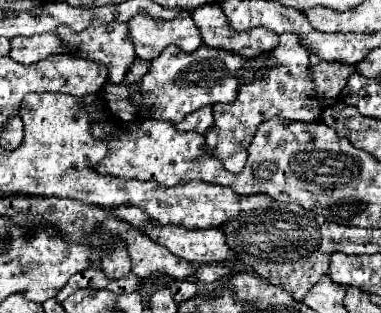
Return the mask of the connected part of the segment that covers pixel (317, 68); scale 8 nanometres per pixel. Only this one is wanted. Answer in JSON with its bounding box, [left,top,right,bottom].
[310,51,354,105]

